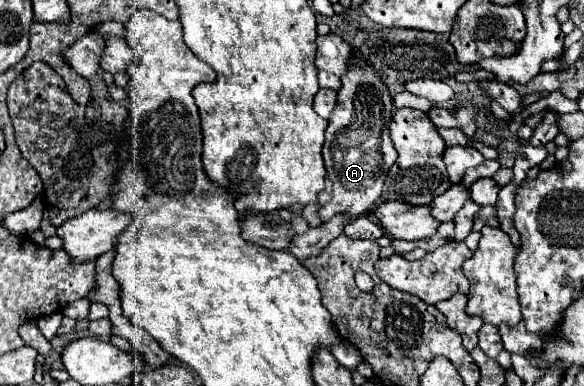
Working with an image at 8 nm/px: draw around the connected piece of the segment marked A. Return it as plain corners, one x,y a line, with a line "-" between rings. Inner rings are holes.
354,59
352,69
342,77
342,89
338,91
338,105
328,119
324,141
324,165
332,185
332,199
320,209
320,219
330,221
332,215
346,211
358,217
370,209
382,193
384,179
392,163
396,161
396,149
390,139
392,97
388,87
372,73
362,61
-
370,117
378,117
374,123

